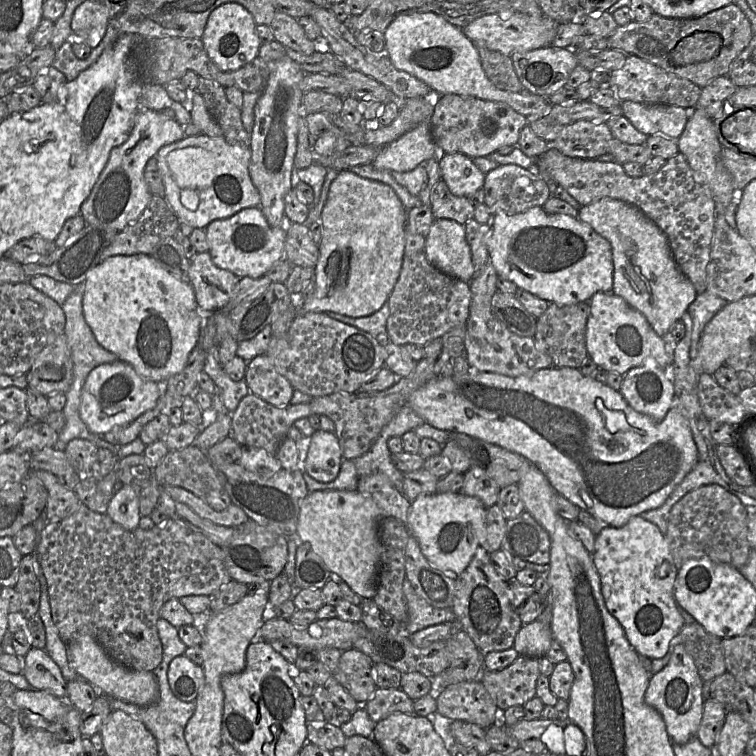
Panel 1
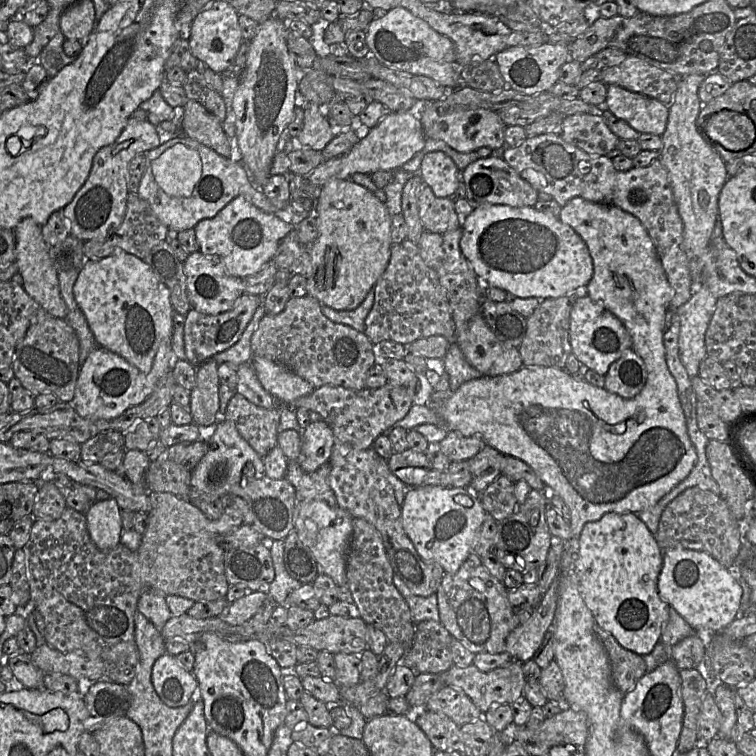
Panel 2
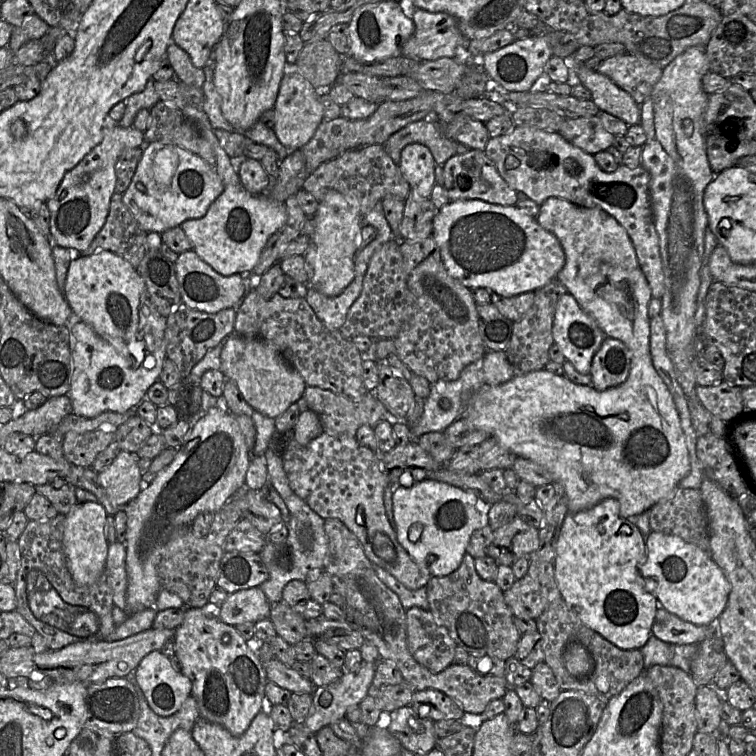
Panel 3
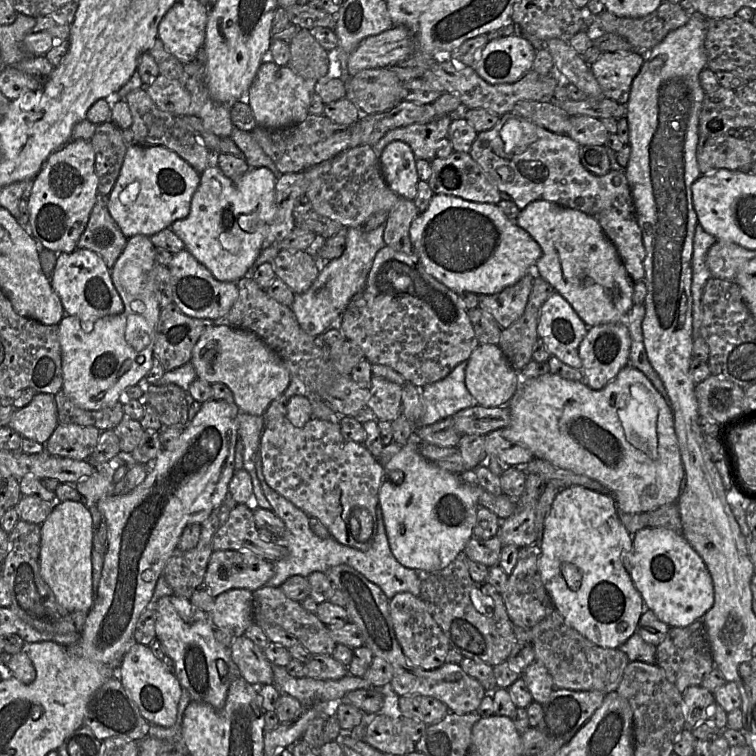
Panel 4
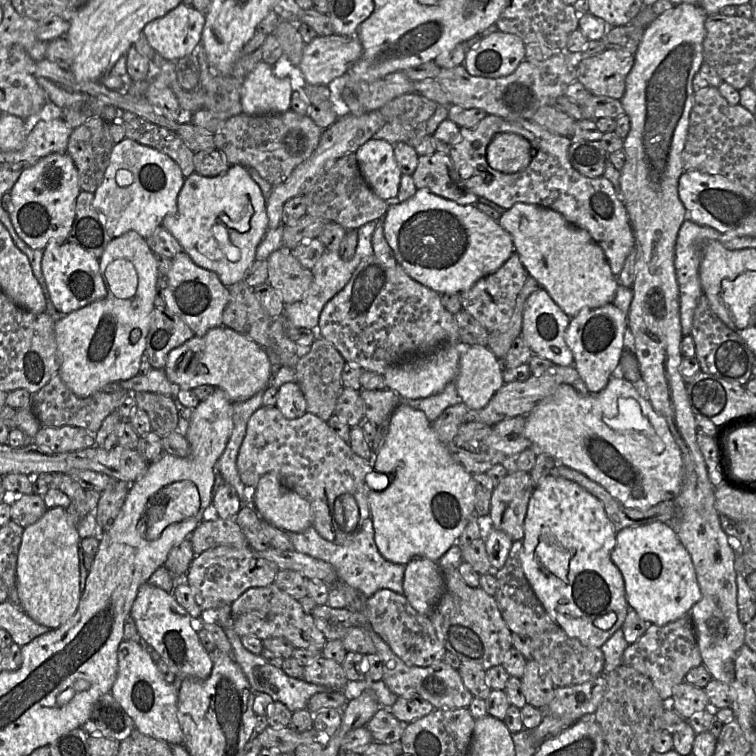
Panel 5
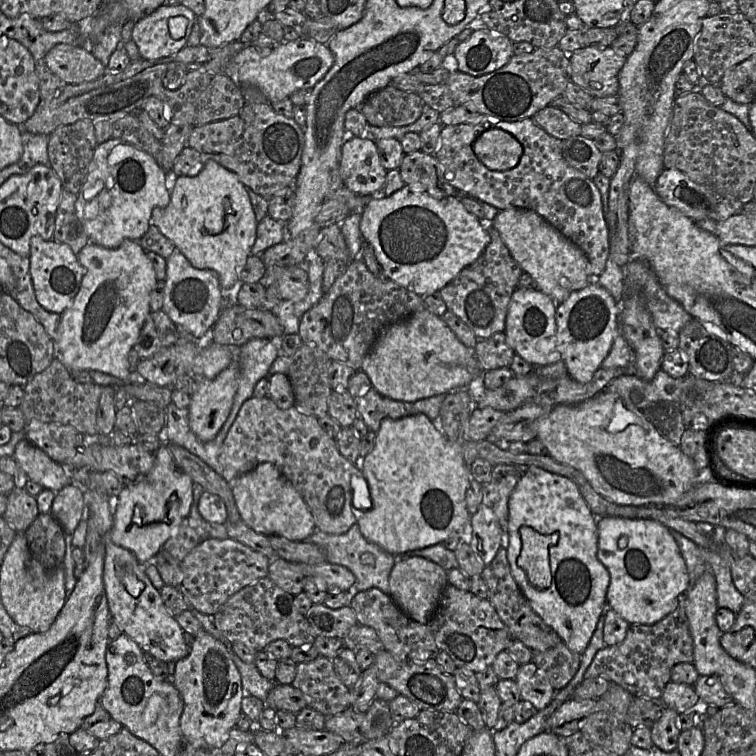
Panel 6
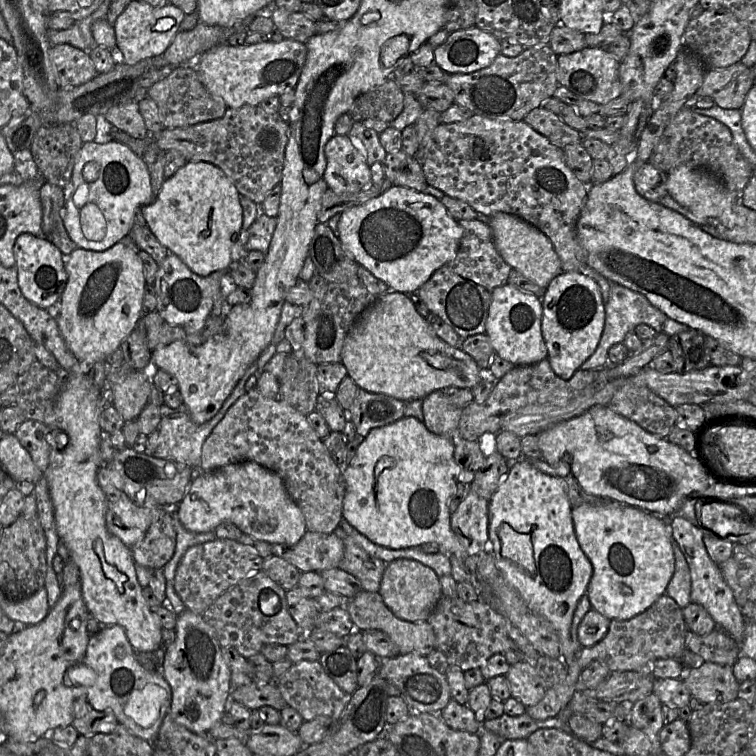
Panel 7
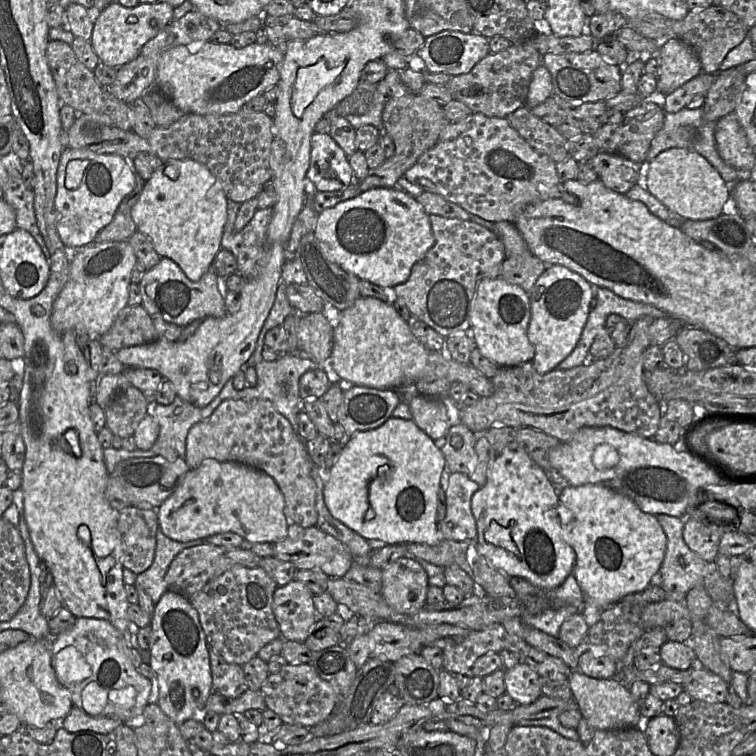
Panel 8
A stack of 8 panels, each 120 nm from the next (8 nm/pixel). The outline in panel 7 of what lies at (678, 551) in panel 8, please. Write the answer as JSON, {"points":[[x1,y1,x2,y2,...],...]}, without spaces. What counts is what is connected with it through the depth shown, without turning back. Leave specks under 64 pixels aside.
{"points":[[668,516,662,519,667,521,672,539,679,546,689,566,691,575,691,603,704,607,712,616,717,626,740,643,743,638,744,616,735,600,733,590,724,580,721,566,710,558,705,548,703,542,704,532,681,516]]}

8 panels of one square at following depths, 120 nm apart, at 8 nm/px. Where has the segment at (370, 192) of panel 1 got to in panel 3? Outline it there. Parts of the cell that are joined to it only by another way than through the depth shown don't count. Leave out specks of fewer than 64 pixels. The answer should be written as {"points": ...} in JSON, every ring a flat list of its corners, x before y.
{"points":[[336,190,325,194,316,215,316,228,304,254,310,276,309,286,326,296,334,297,340,295,354,279,354,258,362,243,360,234,364,226,363,215,359,207,352,206]]}

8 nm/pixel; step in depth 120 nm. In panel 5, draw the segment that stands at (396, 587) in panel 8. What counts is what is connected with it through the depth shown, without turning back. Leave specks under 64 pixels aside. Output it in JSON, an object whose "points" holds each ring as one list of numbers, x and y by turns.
{"points":[[415,558,405,565,403,595,419,614,430,617,443,588,444,578,438,562]]}

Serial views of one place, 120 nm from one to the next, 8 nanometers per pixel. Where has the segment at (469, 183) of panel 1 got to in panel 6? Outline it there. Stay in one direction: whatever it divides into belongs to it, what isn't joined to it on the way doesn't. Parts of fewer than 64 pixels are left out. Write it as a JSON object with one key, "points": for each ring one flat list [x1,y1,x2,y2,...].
{"points":[[347,136,341,146,338,171,344,185,364,197,381,192,386,182,387,170,382,166,376,143,371,138]]}

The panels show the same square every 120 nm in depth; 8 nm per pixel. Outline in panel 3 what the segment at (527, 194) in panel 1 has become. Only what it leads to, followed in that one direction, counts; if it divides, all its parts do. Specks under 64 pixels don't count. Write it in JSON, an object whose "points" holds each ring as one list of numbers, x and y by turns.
{"points":[[480,150,456,154,443,165,436,165,435,178,437,185,440,185,452,200,478,199,503,206,514,206,518,200,518,192,509,187,493,161]]}

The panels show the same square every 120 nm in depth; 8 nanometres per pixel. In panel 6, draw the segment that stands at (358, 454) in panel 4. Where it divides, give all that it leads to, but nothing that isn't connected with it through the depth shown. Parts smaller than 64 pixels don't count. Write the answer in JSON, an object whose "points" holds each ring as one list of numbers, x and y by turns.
{"points":[[253,396,242,404,223,441,218,462,221,466,220,476,228,483,261,463,272,463,304,499,312,514,316,530,326,534,342,534,356,524,359,509,352,505,352,478,358,477,360,487,368,489,360,468,340,454,335,440,322,429,318,418,304,414,296,407,280,409,268,397]]}

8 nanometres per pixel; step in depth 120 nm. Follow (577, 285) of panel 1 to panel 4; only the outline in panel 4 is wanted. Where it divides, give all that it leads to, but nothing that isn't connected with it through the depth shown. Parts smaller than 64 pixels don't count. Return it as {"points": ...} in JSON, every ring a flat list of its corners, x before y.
{"points":[[435,194,428,208,413,220,409,235,413,252,419,257,425,271,457,293,468,291,479,296,497,294,533,272,542,255,538,243,497,204,471,202,455,196]]}

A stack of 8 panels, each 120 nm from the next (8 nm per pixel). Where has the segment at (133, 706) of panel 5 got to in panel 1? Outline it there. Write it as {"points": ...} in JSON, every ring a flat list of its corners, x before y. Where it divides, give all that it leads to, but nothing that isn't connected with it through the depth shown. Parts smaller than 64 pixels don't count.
{"points":[[184,655,177,656,169,664,167,678,171,691,179,700,195,702,204,683,204,670]]}

